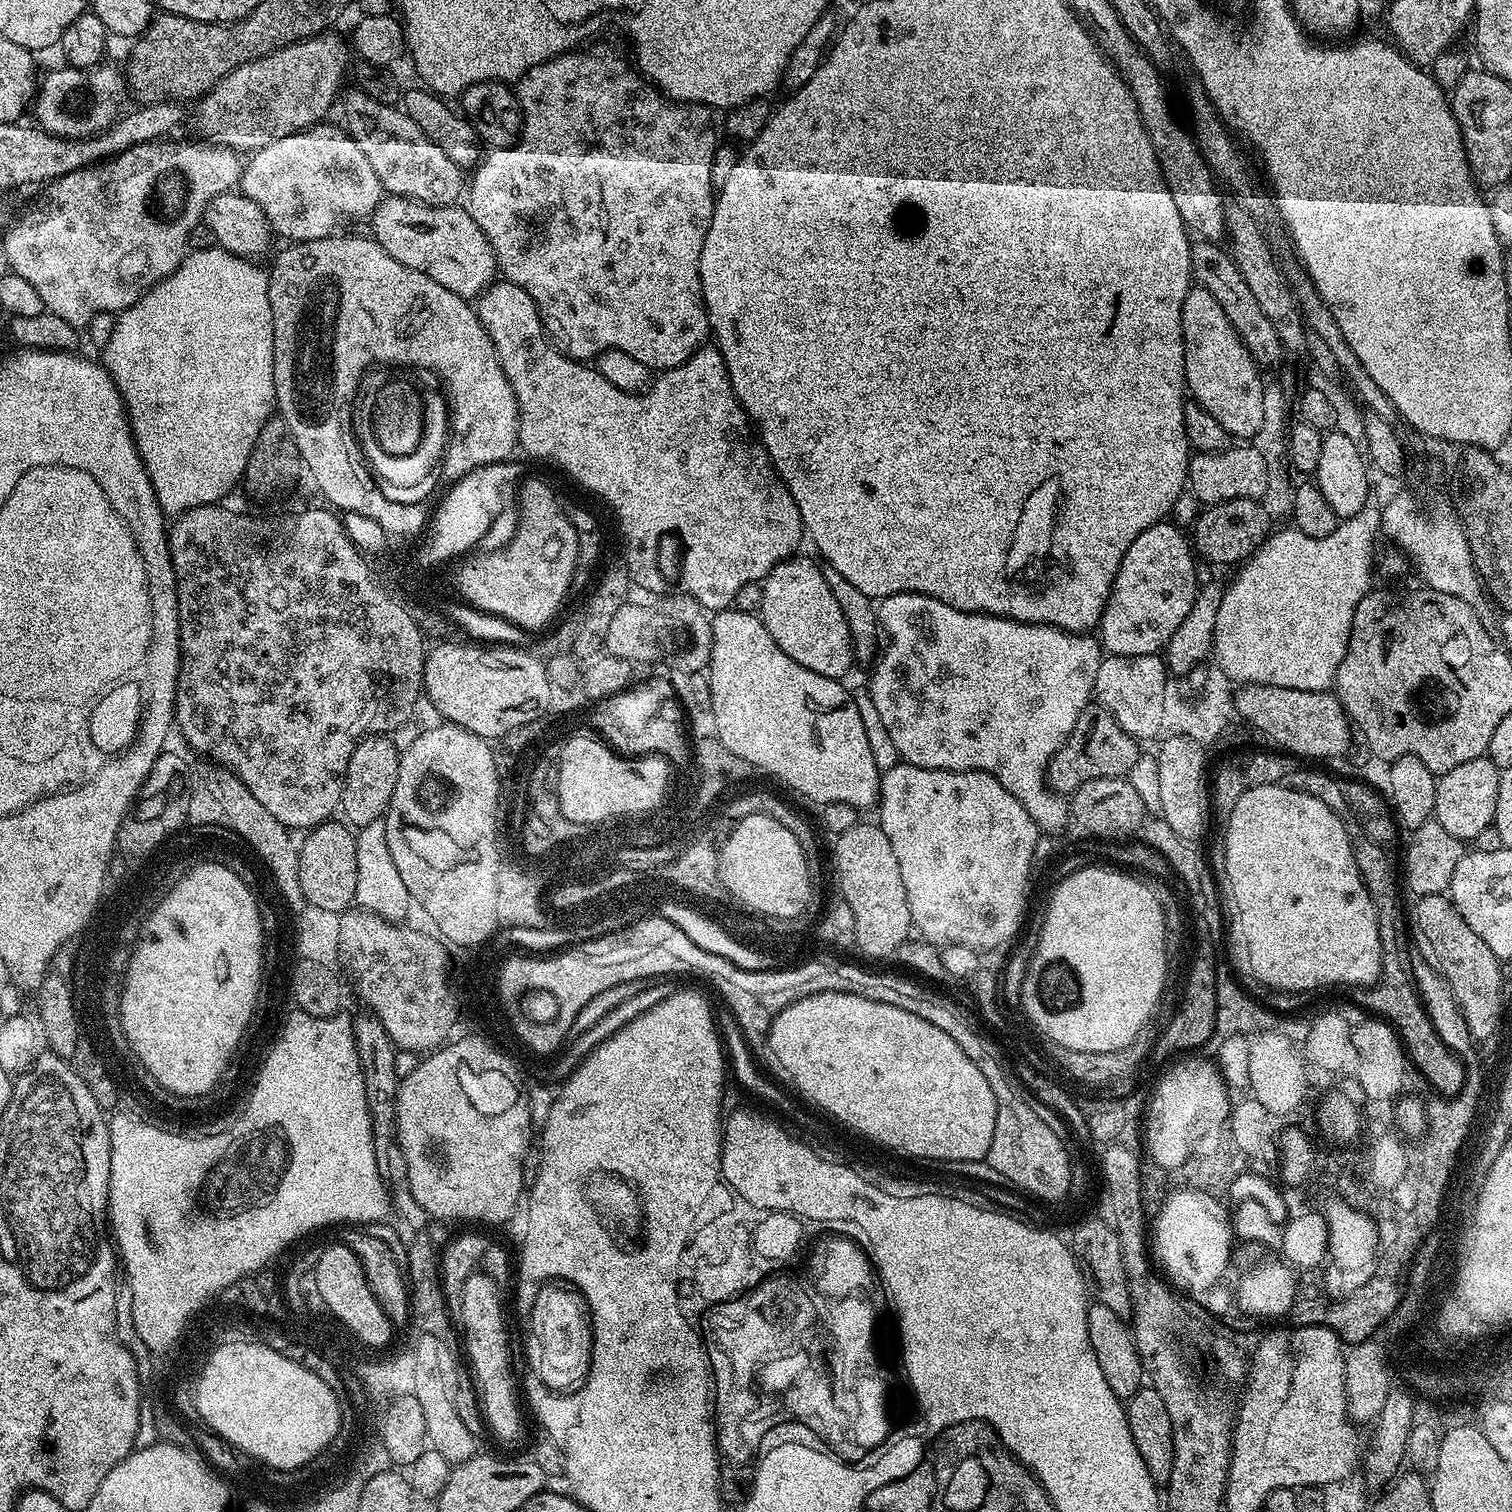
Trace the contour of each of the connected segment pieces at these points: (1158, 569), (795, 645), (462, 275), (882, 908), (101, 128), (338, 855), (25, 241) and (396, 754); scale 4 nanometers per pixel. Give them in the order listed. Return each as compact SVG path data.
M1161 522L1142 530L1118 566L1104 612L1100 615L1098 639L1110 656L1155 656L1167 649L1174 630L1182 626L1182 618L1194 606L1194 548L1169 522Z
M796 559L783 560L764 577L762 606L758 615L763 620L766 630L770 630L770 638L774 638L774 642L778 642L778 646L782 646L782 650L790 654L794 662L798 662L798 666L806 666L806 670L814 670L814 674L822 674L831 680L840 680L851 670L852 664L854 665L850 626L846 618L842 618L842 609L838 607L830 586L826 586L821 565L816 565L812 560Z
M388 194L372 211L371 224L371 235L390 258L398 258L402 266L434 278L438 286L446 286L446 290L454 294L479 297L497 279L494 250L478 222L470 218L467 207L423 204L405 196Z
M857 822L848 830L848 836L840 838L839 877L846 905L854 914L855 947L872 960L895 957L896 951L913 931L912 915L894 846L890 846L890 838L886 838L879 823Z
M108 62L101 63L91 71L71 66L59 67L45 76L43 73L39 81L34 97L35 123L45 132L67 140L99 136L118 119L120 103L126 97L126 80L121 69L119 72L111 68Z
M332 818L317 824L298 844L298 882L305 901L326 914L343 914L353 907L358 886L358 854L353 829Z
M165 138L162 140L151 140L145 144L135 144L130 150L126 150L117 156L111 156L108 160L101 160L98 164L91 164L88 168L74 170L62 178L51 181L43 189L44 192L36 200L36 208L29 212L24 212L20 217L13 219L7 225L8 233L2 237L2 243L5 246L6 257L9 259L10 271L18 274L18 278L26 278L34 290L38 290L38 298L42 298L44 311L58 314L65 322L70 322L78 330L87 329L90 318L99 312L111 312L119 314L124 312L130 306L134 306L140 301L141 296L159 280L165 280L175 268L185 258L189 251L187 238L190 230L194 229L196 224L204 219L204 207L214 198L223 192L233 191L239 185L240 175L244 172L245 161L241 153L228 148L225 144L210 144L207 142L195 142L191 144L188 140L172 140L174 138Z
M384 734L366 736L358 742L358 746L354 746L339 806L339 811L344 812L343 819L349 825L361 829L370 822L381 819L387 813L394 798L394 786L398 782L400 753L401 749L397 744Z

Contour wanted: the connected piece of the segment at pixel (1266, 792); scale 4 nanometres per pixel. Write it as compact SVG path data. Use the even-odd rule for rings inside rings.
M1262 784L1251 788L1234 806L1234 810L1226 817L1228 829L1224 832L1224 873L1234 892L1234 902L1241 914L1242 930L1246 932L1247 945L1250 946L1250 961L1253 966L1253 977L1264 983L1265 989L1277 988L1282 992L1293 994L1312 994L1315 988L1328 988L1331 984L1360 984L1356 986L1372 986L1380 978L1384 951L1380 941L1380 927L1376 917L1376 907L1360 876L1358 866L1354 862L1352 847L1348 841L1342 822L1318 798L1305 792L1296 792L1280 784Z

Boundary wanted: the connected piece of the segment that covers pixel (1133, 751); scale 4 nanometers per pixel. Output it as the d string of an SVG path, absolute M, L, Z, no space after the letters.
M1089 703L1078 714L1070 738L1048 764L1048 786L1061 794L1071 794L1094 778L1124 778L1142 755L1141 745L1099 703Z

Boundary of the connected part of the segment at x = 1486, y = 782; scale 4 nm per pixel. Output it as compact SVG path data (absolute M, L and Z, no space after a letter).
M1487 755L1470 758L1462 766L1454 766L1445 776L1436 781L1434 794L1434 818L1454 838L1470 842L1486 826L1494 823L1498 806L1498 786L1501 769Z

